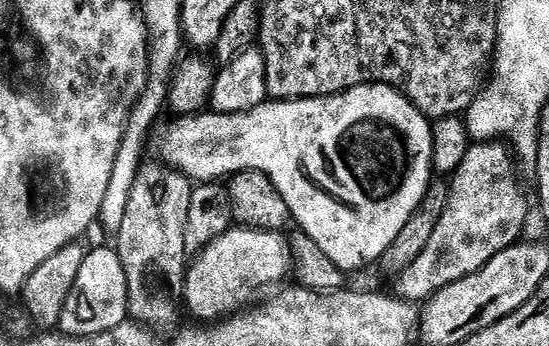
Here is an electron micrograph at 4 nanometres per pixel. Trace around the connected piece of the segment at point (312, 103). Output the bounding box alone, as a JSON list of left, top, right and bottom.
[164,84,432,274]

